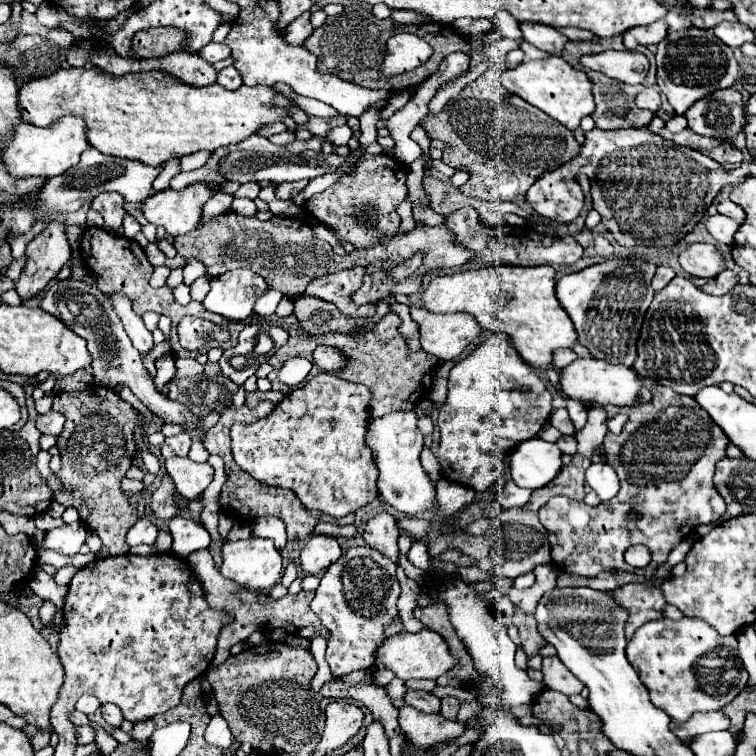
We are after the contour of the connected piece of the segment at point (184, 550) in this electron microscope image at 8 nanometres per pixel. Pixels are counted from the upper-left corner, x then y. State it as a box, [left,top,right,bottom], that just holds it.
[169,516,211,558]

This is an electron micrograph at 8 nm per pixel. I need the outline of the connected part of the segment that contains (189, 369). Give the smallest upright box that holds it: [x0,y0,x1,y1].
[169,358,239,416]

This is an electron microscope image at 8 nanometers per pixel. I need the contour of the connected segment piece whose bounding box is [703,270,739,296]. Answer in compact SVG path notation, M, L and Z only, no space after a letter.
M725 270L725 272L721 272L719 276L711 278L711 282L703 286L703 290L711 292L711 294L715 294L715 296L723 296L723 294L727 294L727 292L737 284L737 282L739 282L739 280L737 280L737 276L727 278L727 270Z

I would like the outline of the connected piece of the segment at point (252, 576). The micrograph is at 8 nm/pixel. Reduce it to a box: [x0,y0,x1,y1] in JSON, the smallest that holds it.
[221,536,283,592]

